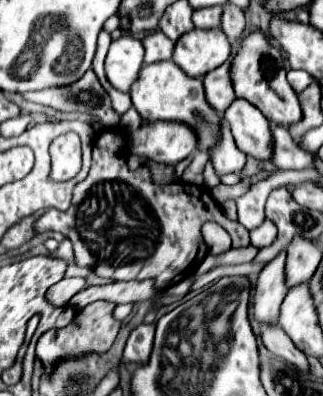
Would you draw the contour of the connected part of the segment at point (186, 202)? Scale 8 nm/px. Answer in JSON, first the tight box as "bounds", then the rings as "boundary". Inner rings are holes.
{"bounds":[33,128,249,289],"boundary":[[[107,128],[98,133],[93,144],[93,165],[85,181],[81,181],[75,187],[73,193],[73,205],[69,211],[57,211],[49,209],[45,211],[33,225],[35,233],[45,231],[61,231],[65,237],[73,241],[75,259],[79,265],[89,265],[95,269],[97,275],[107,277],[111,281],[129,281],[129,279],[155,279],[157,289],[167,289],[175,285],[179,279],[185,277],[185,273],[195,265],[203,237],[201,227],[205,221],[221,221],[223,227],[227,227],[233,247],[249,245],[249,231],[237,223],[229,221],[223,211],[219,209],[217,201],[213,199],[211,191],[205,187],[189,185],[189,183],[173,183],[165,187],[157,187],[151,181],[149,169],[139,167],[135,173],[127,169],[123,149],[127,143],[127,136],[121,129]]]}

